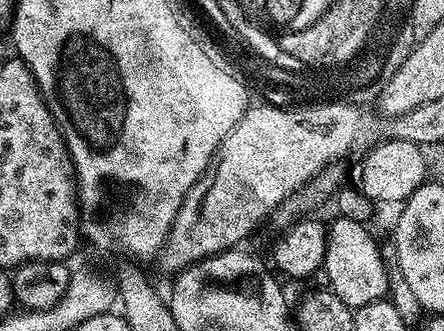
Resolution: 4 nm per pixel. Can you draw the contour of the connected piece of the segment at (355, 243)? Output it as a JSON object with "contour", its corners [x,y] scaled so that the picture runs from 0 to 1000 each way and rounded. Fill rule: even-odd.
{"contour":[[[759,656],[757,674],[739,683],[739,734],[734,737],[734,773],[727,813],[734,834],[743,834],[743,873],[750,888],[770,906],[786,931],[822,924],[836,912],[854,912],[874,888],[874,807],[869,782],[856,770],[856,743],[838,722],[838,707],[827,680],[802,674],[797,665]]]}

